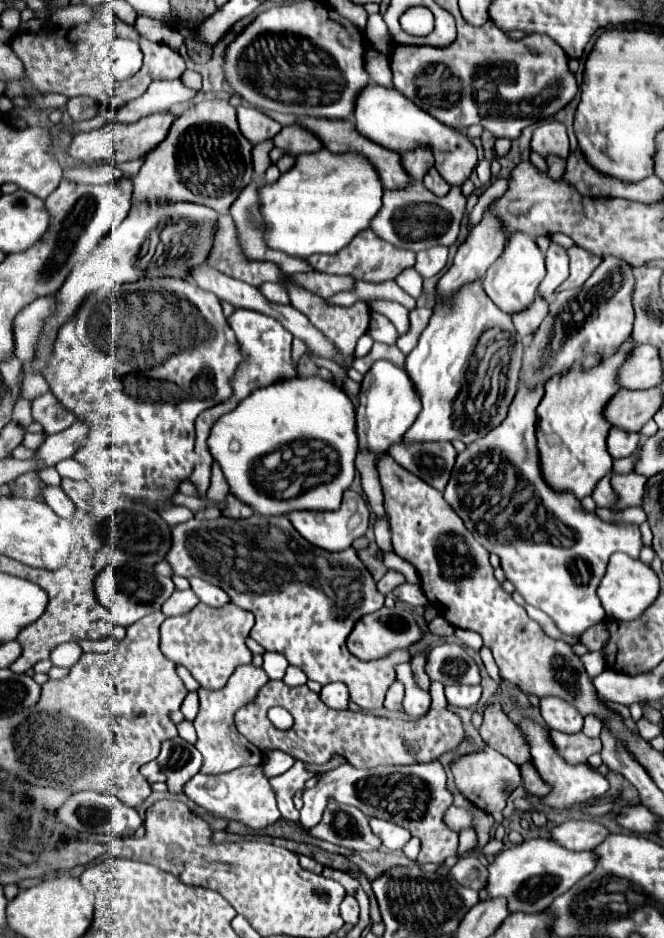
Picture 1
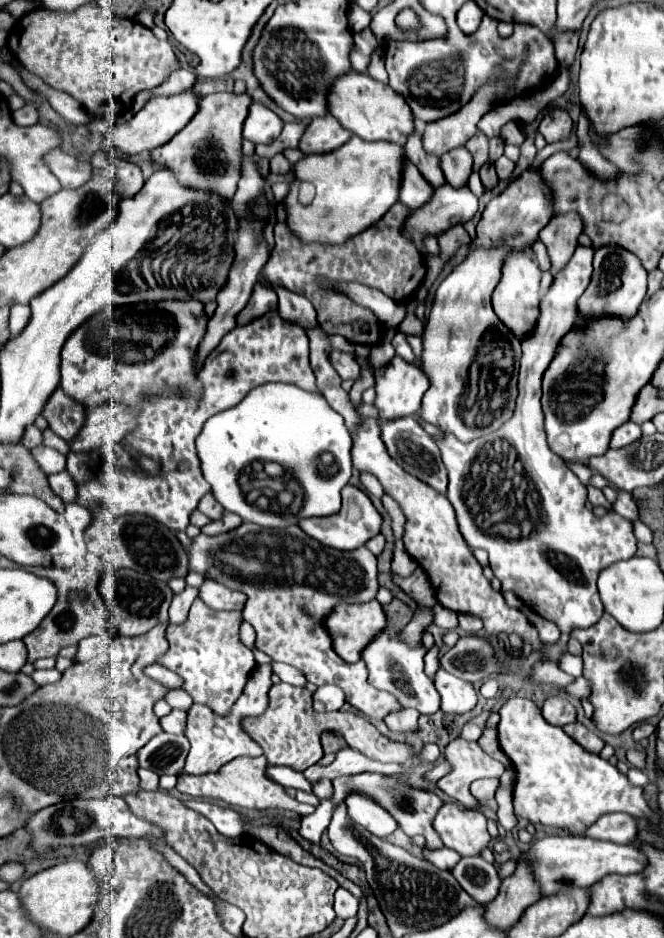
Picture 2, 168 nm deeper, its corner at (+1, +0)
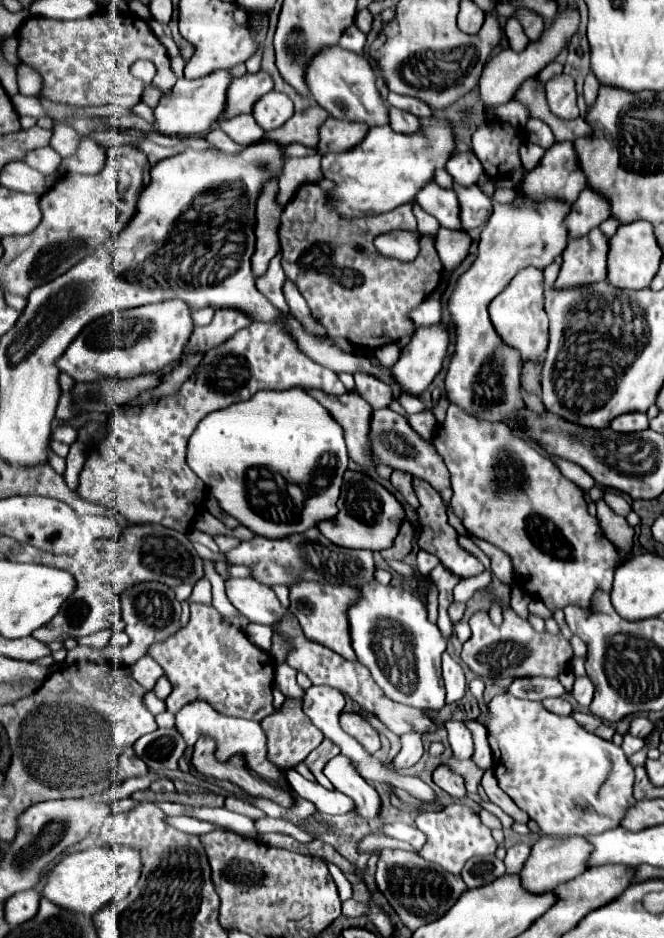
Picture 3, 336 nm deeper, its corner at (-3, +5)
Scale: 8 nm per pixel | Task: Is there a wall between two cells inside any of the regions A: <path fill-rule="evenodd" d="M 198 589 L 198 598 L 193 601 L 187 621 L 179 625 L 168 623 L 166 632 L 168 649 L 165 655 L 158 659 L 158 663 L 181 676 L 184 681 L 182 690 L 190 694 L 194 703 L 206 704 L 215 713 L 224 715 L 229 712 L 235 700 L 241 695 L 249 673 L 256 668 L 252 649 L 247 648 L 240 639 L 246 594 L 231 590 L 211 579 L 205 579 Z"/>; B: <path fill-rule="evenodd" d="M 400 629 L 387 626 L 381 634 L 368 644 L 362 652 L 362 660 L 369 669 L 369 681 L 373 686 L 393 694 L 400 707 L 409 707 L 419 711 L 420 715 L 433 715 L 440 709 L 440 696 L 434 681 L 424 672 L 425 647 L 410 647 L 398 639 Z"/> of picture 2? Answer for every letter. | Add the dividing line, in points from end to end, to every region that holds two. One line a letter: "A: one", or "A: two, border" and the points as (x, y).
A: two, border (198, 598), (200, 597), (214, 609), (241, 611)
B: one

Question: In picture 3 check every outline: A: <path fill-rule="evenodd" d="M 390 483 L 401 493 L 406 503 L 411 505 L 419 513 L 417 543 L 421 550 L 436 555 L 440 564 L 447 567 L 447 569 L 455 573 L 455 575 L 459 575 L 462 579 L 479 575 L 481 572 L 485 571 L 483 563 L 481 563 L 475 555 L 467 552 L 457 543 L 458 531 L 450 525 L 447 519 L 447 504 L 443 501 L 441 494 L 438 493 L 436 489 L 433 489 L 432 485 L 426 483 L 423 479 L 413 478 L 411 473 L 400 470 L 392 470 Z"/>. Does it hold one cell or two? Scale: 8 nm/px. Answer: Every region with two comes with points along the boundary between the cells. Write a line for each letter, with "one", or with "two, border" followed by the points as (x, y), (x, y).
A: two, border (414, 478), (411, 482), (419, 501), (416, 510)

